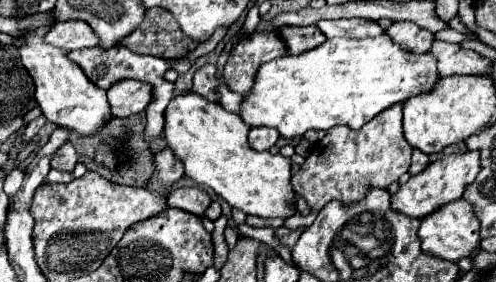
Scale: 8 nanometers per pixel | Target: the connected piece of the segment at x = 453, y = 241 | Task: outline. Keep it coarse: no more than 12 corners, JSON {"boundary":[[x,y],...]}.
{"boundary":[[466,199],[422,217],[426,253],[458,263],[480,243]]}

